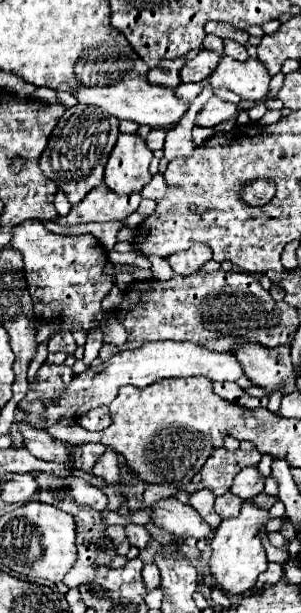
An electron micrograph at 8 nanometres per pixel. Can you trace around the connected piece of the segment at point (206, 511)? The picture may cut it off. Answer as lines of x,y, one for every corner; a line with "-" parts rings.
201,489
201,491
195,491
195,493
189,493
189,505
193,509
197,509
197,513
215,529
215,527
219,527
221,517
215,513
213,503
215,503
215,495
209,489

